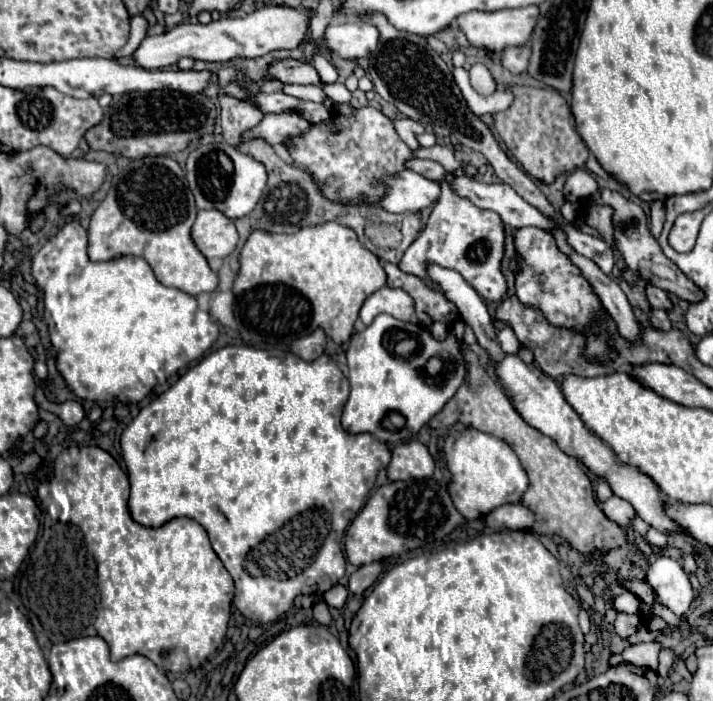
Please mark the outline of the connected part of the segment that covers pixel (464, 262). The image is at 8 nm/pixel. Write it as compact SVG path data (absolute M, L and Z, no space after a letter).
M442 182L442 194L426 222L426 228L420 232L418 240L410 244L404 252L398 268L406 274L414 274L426 282L426 262L438 262L440 266L458 270L462 278L484 298L500 302L506 294L506 280L500 272L500 260L504 254L504 222L492 210L482 210L466 198L458 198L446 182Z

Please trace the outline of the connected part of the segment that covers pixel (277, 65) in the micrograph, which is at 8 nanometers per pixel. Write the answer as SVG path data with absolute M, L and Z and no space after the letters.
M294 58L274 60L268 68L270 76L284 84L320 84L320 76L310 62L300 62Z

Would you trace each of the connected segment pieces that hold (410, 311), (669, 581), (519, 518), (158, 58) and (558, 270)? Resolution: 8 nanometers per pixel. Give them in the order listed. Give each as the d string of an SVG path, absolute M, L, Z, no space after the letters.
M384 286L366 298L360 308L360 320L364 326L370 326L378 314L390 314L402 322L410 322L414 316L414 300L404 290Z
M658 556L658 560L648 566L646 582L652 586L660 604L670 608L676 616L684 616L688 612L694 592L678 560L670 556Z
M502 504L486 516L486 524L492 530L530 530L534 524L534 514L518 504Z
M262 6L244 18L222 18L218 22L202 24L180 24L174 30L160 36L146 36L134 60L142 68L166 68L176 64L182 56L206 62L230 62L236 58L258 58L274 50L294 50L306 38L312 10L290 8L290 6Z
M520 228L514 230L514 246L520 254L520 272L516 274L516 296L522 304L536 306L544 312L544 316L554 326L570 326L576 330L588 330L592 318L594 318L594 306L598 306L600 316L600 300L592 292L590 284L582 278L582 272L566 258L554 238L542 230L542 228Z

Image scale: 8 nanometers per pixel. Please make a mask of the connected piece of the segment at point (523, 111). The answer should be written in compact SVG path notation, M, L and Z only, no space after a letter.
M508 86L508 90L514 102L508 110L494 114L494 126L522 168L544 184L552 184L564 172L582 168L590 152L570 122L568 102L556 90L548 90L548 96L542 96L540 88Z

